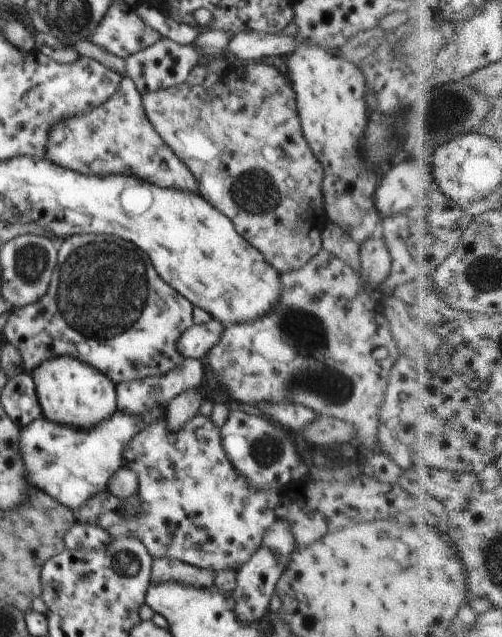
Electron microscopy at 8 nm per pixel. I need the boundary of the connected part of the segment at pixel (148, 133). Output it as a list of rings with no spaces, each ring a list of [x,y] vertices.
[[[129,76],[120,81],[118,92],[98,108],[57,124],[47,142],[46,159],[85,175],[135,175],[159,187],[199,193],[198,181],[183,160],[163,141],[145,113],[142,95]]]

